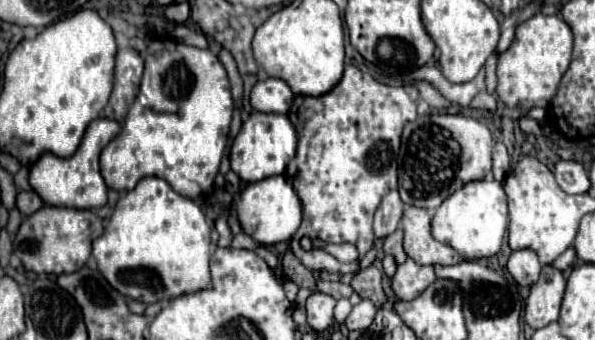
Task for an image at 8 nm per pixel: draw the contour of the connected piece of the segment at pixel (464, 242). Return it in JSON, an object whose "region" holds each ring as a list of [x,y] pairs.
{"region":[[[491,169],[484,179],[467,183],[437,207],[431,223],[431,235],[439,243],[451,245],[469,261],[475,261],[499,253],[507,231],[507,223],[507,195],[503,191],[503,185],[494,179]]]}

